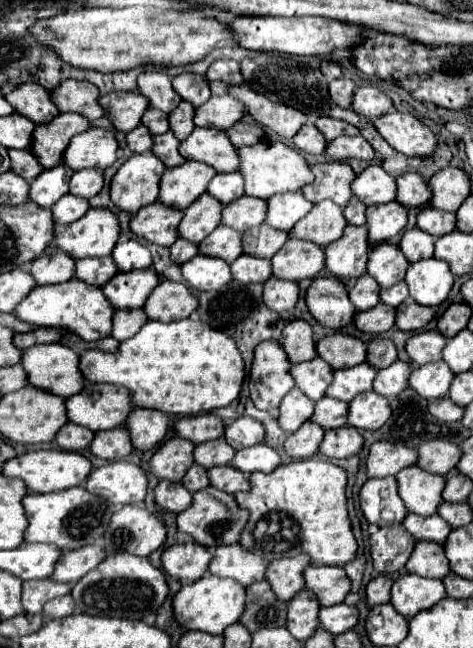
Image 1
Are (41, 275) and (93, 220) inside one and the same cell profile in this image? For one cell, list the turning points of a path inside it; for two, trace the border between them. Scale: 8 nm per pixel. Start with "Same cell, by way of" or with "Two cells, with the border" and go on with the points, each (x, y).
Two cells, with the border (53, 249), (65, 252), (65, 254), (68, 254), (71, 258), (74, 258), (76, 261)

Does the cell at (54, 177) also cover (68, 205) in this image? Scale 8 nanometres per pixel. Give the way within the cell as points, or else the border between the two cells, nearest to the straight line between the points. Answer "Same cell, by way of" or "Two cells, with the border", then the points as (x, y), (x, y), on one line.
Two cells, with the border (50, 209), (53, 207), (53, 204), (55, 204), (55, 202), (59, 201), (59, 198), (62, 198), (65, 194), (69, 193)

